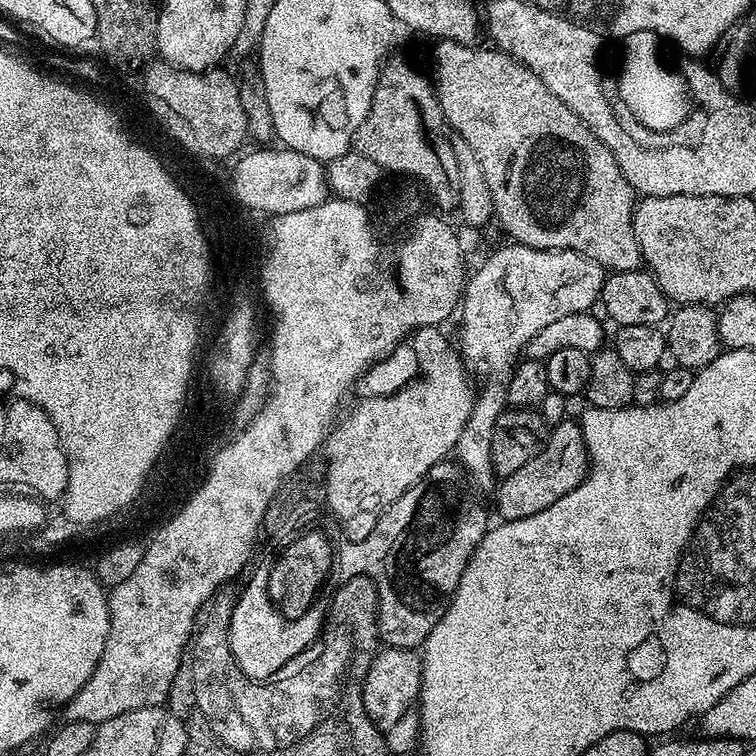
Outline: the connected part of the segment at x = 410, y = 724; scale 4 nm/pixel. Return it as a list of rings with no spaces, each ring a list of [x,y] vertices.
[[[381,647],[380,653],[372,656],[366,678],[362,681],[366,714],[384,735],[389,753],[408,752],[418,740],[417,708],[420,703],[420,683],[422,682],[422,660],[411,648]]]

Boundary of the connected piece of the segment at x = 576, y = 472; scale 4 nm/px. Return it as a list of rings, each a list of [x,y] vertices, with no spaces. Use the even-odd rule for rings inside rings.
[[[566,418],[549,431],[544,448],[537,456],[530,458],[522,470],[514,470],[514,474],[503,477],[499,481],[496,492],[496,508],[500,511],[501,521],[517,520],[530,514],[538,514],[546,510],[546,506],[554,506],[558,498],[570,494],[588,476],[588,447],[579,423],[575,419]]]

